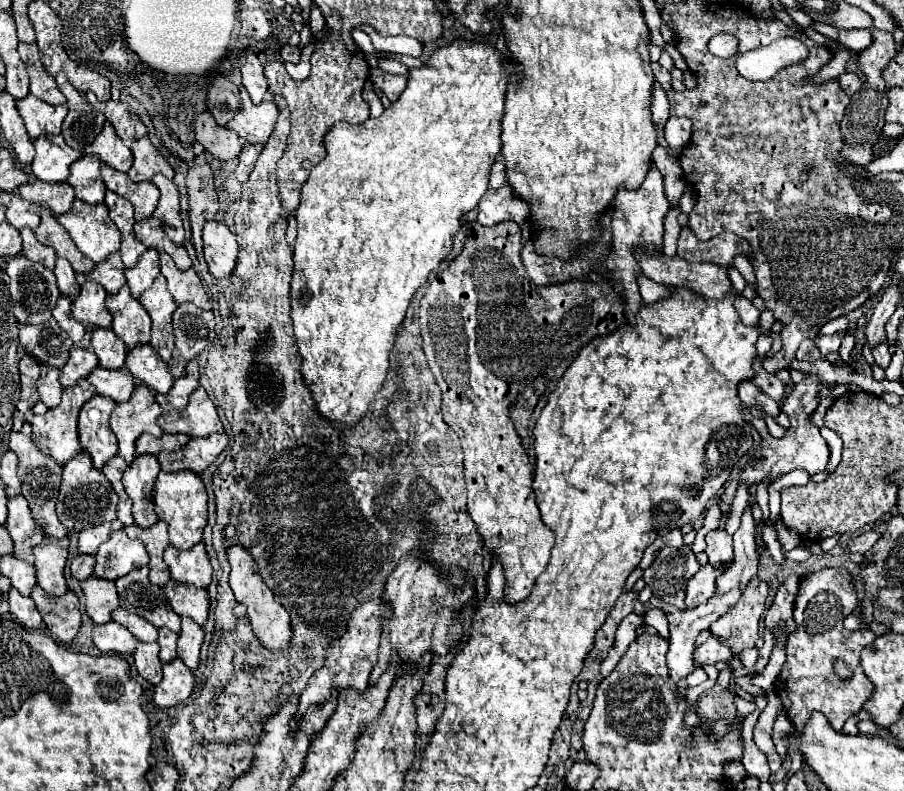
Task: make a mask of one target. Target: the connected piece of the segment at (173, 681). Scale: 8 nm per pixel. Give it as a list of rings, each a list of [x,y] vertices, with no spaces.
[[[174,658],[172,662],[164,664],[164,678],[154,688],[154,702],[160,708],[172,708],[186,702],[194,692],[194,676],[190,668],[180,660]]]

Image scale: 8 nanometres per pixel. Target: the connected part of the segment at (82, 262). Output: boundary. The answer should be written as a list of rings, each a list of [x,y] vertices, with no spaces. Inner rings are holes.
[[[42,206],[42,222],[40,222],[40,226],[36,228],[34,234],[36,234],[38,242],[42,242],[44,246],[52,246],[58,256],[66,258],[72,264],[74,272],[88,274],[94,268],[94,264],[90,260],[86,260],[82,256],[82,252],[76,248],[76,244],[72,242],[70,234],[66,232],[66,228],[58,224],[58,220],[50,212],[50,208]]]

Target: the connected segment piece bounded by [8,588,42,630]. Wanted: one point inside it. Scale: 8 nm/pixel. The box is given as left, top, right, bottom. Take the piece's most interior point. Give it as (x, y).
(22, 608)

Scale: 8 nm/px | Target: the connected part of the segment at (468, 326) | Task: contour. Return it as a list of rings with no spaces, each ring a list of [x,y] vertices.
[[[478,222],[468,226],[468,234],[472,234],[472,238],[464,240],[464,248],[460,252],[458,258],[454,258],[450,262],[450,266],[446,270],[442,270],[440,274],[434,276],[434,280],[430,280],[428,290],[424,292],[422,300],[420,300],[420,328],[422,328],[422,338],[424,338],[424,354],[428,360],[428,366],[442,390],[442,416],[444,422],[458,434],[460,442],[462,442],[462,450],[464,450],[464,476],[466,476],[466,488],[468,488],[468,512],[472,516],[472,520],[478,526],[478,532],[484,538],[484,546],[488,548],[490,556],[496,554],[504,566],[504,576],[506,576],[506,588],[504,588],[504,596],[508,602],[520,602],[524,600],[530,590],[532,584],[536,580],[536,576],[540,576],[550,560],[550,550],[554,546],[554,536],[550,532],[550,528],[546,528],[540,520],[540,510],[536,506],[536,494],[532,488],[534,482],[534,468],[530,464],[530,458],[522,446],[522,440],[514,428],[514,422],[510,420],[510,408],[514,406],[522,384],[532,384],[534,380],[538,380],[540,376],[544,376],[544,370],[556,370],[566,358],[574,356],[582,346],[586,346],[590,340],[594,340],[596,336],[604,336],[610,334],[614,330],[618,330],[620,326],[626,324],[624,320],[624,304],[622,298],[614,292],[612,282],[610,280],[600,280],[600,284],[596,282],[564,282],[564,284],[556,284],[556,286],[544,286],[538,288],[534,286],[532,290],[532,280],[528,278],[524,264],[520,260],[520,250],[522,250],[522,230],[518,224],[514,222],[500,222],[496,226],[480,226]]]

